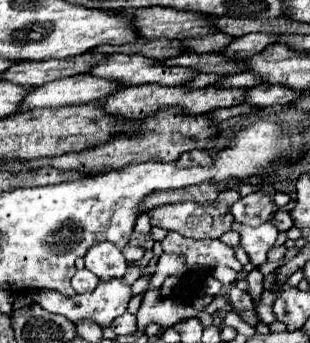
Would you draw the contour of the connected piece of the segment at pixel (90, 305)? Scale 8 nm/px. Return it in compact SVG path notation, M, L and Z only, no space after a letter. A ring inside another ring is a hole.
M115 277L109 281L99 281L97 289L93 293L83 293L83 295L73 295L65 297L57 291L33 291L33 301L39 303L45 311L65 315L69 321L81 321L81 319L91 319L99 323L101 327L111 325L111 321L127 311L127 305L131 301L131 285L123 281L123 277Z

